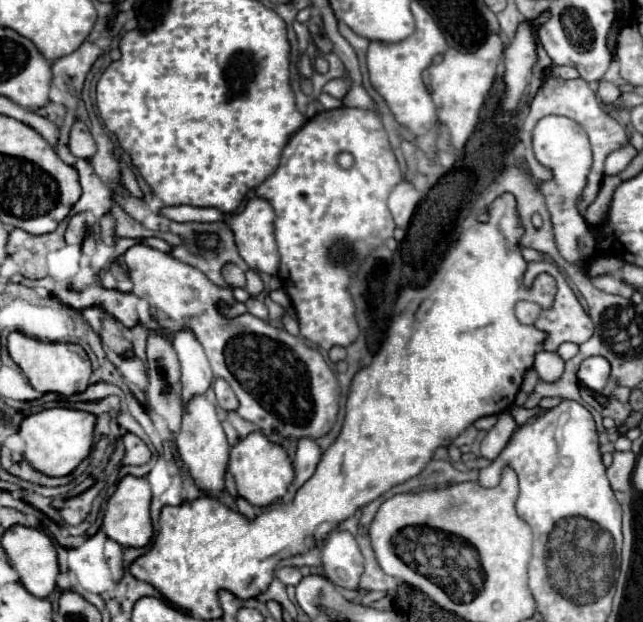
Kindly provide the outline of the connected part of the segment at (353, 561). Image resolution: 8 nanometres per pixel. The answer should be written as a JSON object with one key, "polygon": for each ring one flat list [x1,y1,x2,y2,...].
{"polygon":[[334,530,320,542,320,546,326,578,342,588,358,590,360,576,364,572,364,556,356,544,356,538,350,532]]}

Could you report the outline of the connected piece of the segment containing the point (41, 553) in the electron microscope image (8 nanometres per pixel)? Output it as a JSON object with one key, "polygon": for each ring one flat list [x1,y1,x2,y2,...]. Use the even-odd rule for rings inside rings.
{"polygon":[[16,524,4,532,2,546,10,558,10,564,20,574,20,582,26,586,26,590,30,594,34,594,36,598,46,598,48,594,52,594,56,590,58,558,56,558,56,550,54,550,52,540,44,532]]}

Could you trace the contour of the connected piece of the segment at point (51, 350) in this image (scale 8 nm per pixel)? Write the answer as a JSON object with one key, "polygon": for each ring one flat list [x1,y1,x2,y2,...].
{"polygon":[[12,332,8,336,8,352,12,360,22,368,26,378,30,380,32,388,46,394,46,392,58,392,58,394,76,394,88,388,88,380,92,374,88,354,80,344,60,344,60,342,42,342,36,338,30,338,22,332]]}

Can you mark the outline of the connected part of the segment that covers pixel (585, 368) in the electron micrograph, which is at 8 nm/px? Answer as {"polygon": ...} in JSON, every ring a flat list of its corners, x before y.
{"polygon":[[602,356,586,358,578,370,578,380,592,392,602,392,602,388,608,382,608,376,610,376,610,364]]}

